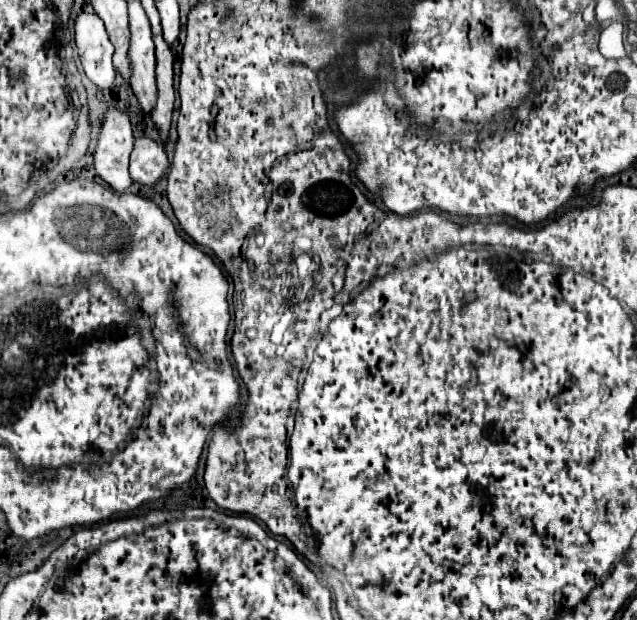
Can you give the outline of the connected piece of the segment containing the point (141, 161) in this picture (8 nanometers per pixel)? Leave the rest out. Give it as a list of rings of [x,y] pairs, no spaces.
[[[140,136],[134,140],[134,150],[130,156],[130,176],[134,182],[152,186],[168,170],[168,158],[162,146],[152,138]]]

